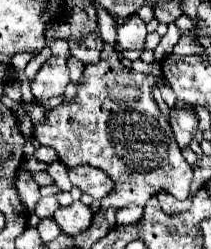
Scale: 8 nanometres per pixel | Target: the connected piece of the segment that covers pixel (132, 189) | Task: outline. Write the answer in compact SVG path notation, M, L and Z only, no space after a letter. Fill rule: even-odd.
M104 43L100 61L96 65L86 65L76 97L48 111L44 117L44 123L38 123L34 127L34 137L38 139L38 143L52 147L60 163L64 163L66 167L78 167L78 165L98 167L116 181L116 189L106 199L102 199L104 209L108 209L110 205L120 209L128 203L146 205L146 201L158 193L158 181L170 181L168 177L162 179L164 177L162 173L170 173L168 165L172 165L172 151L168 149L172 147L176 149L176 145L170 145L174 143L174 133L170 131L166 117L162 115L156 101L152 99L152 87L156 83L158 83L158 77L154 75L144 75L132 69L126 69L120 63L116 49Z

